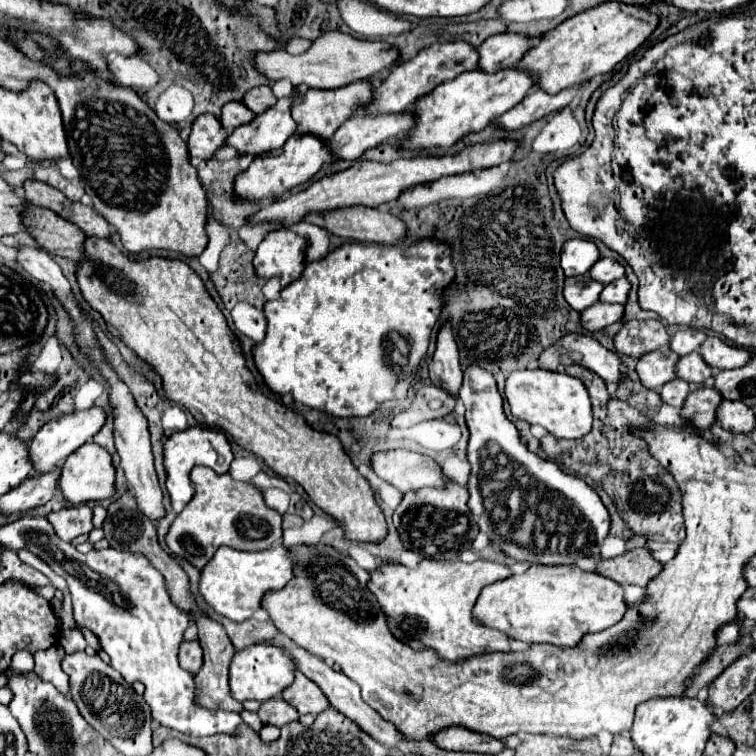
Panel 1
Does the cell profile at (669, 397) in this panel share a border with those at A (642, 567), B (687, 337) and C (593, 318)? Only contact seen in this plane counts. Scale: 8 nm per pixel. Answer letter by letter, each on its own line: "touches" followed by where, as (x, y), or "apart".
A: apart
B: apart
C: apart

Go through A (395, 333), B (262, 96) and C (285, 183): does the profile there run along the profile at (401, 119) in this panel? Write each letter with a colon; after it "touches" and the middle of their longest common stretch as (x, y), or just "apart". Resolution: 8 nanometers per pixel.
A: apart
B: apart
C: touches (329, 150)

